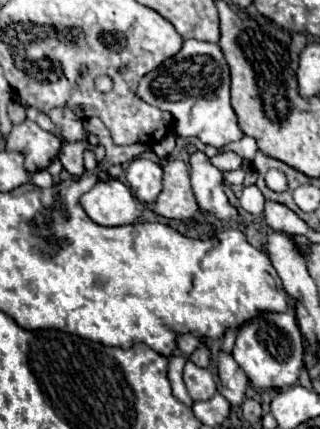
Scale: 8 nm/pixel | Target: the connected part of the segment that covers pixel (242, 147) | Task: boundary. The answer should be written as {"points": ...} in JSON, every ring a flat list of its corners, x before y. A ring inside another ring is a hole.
{"points":[[244,136,244,138,242,138,242,140,238,140,238,142,232,142,228,148,230,148,232,152,236,152,236,154,244,160,244,164,250,164,250,162,254,160,256,150,258,150,256,140,254,140,254,138,250,138,250,136]]}

